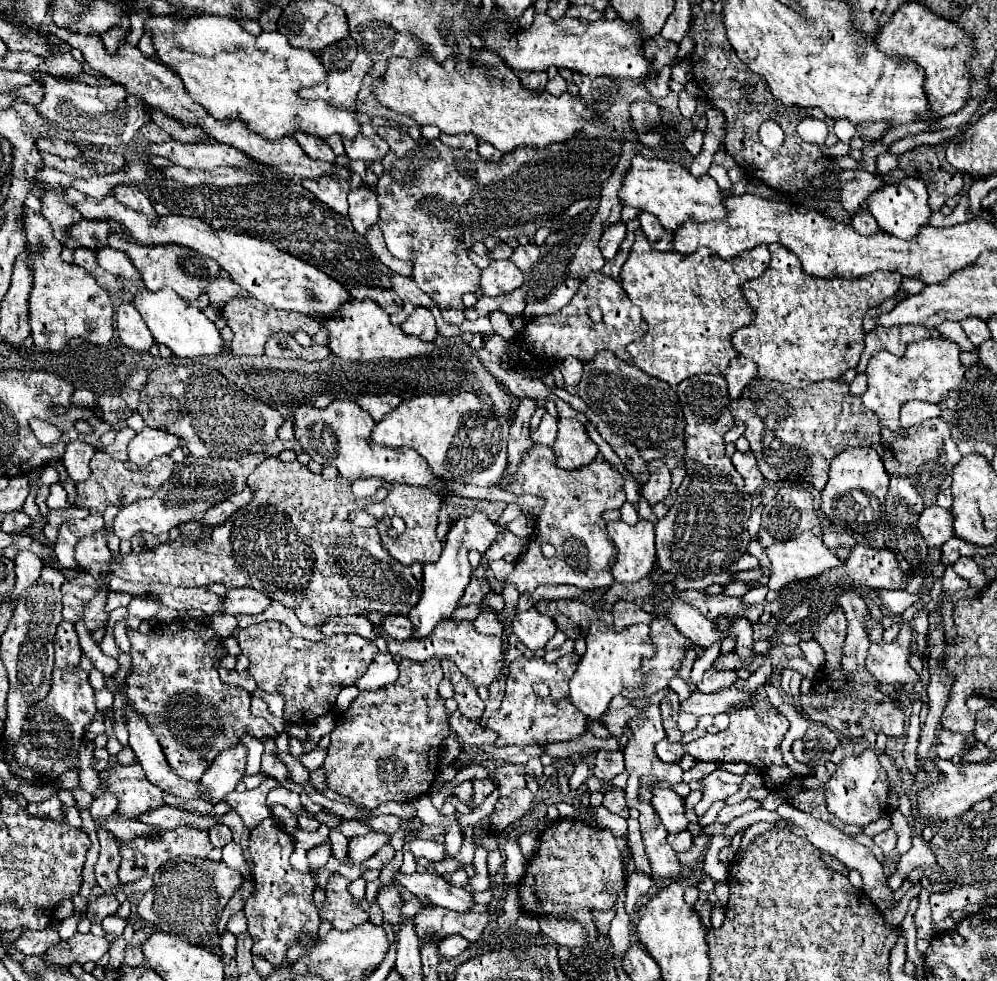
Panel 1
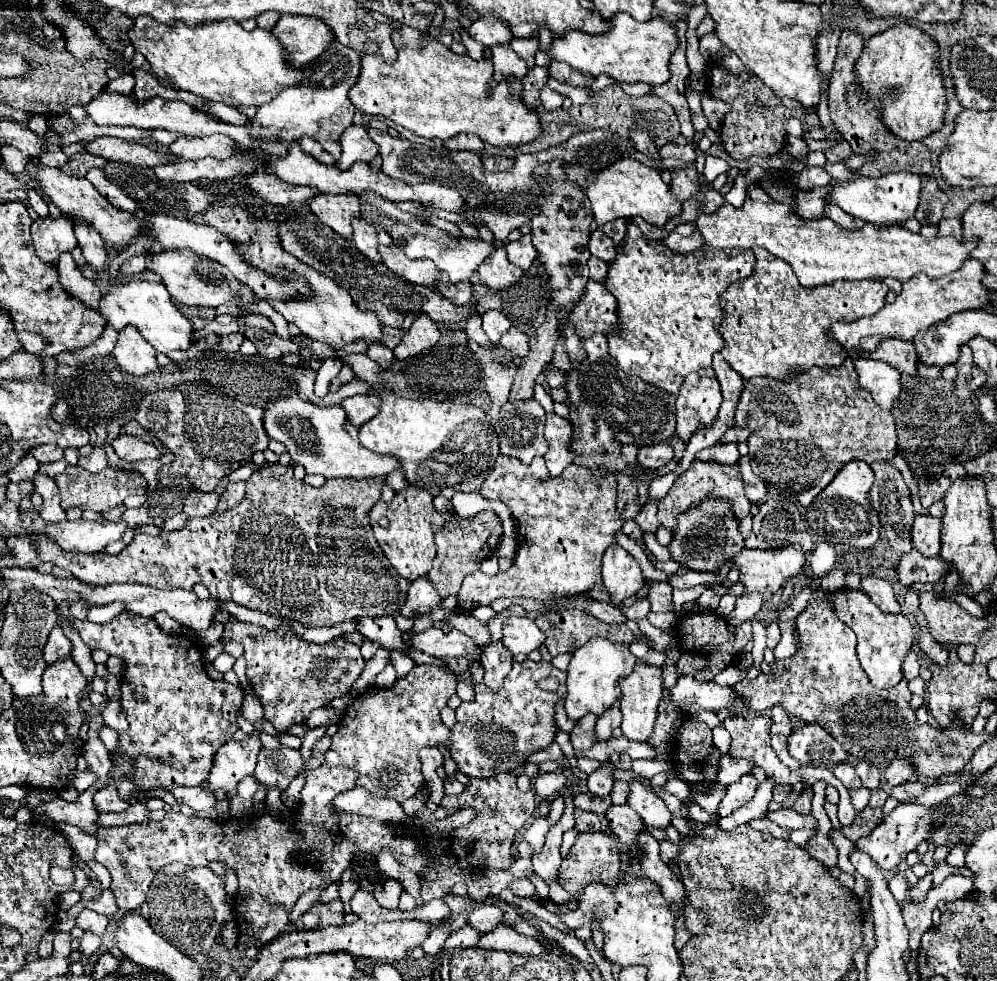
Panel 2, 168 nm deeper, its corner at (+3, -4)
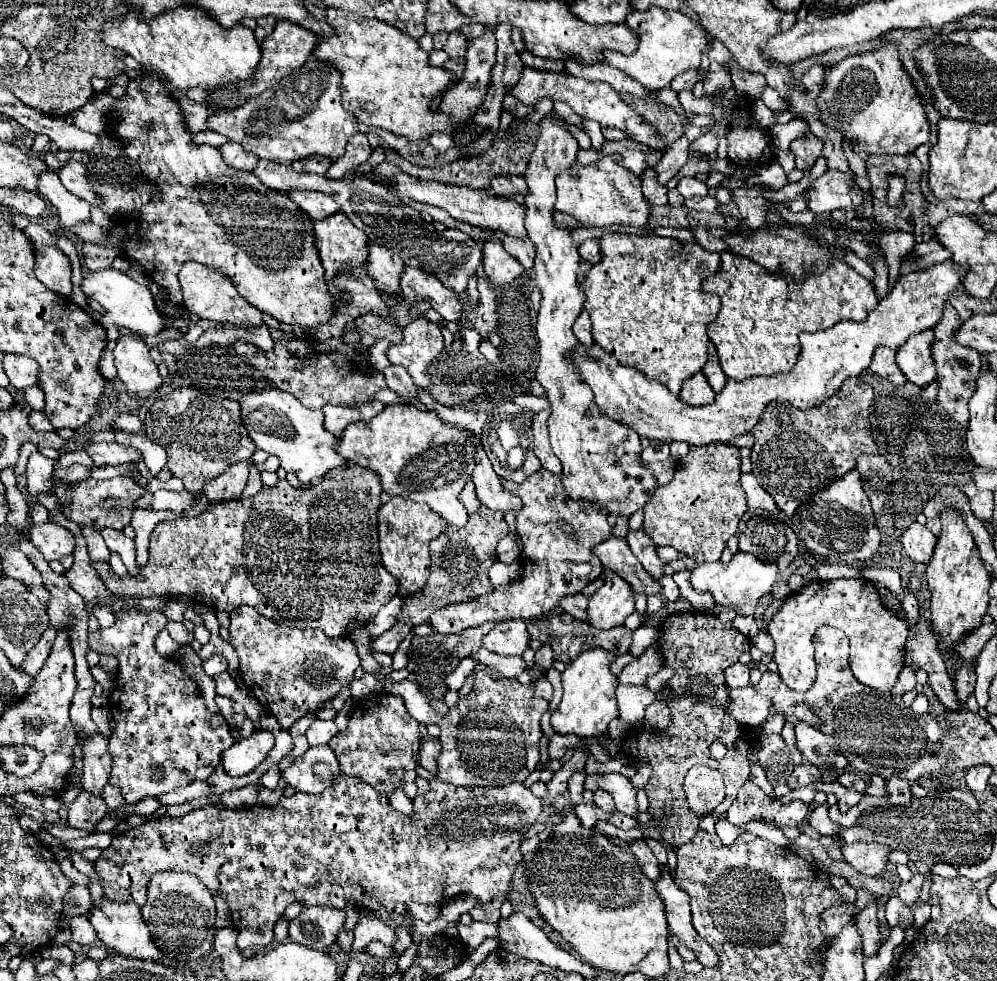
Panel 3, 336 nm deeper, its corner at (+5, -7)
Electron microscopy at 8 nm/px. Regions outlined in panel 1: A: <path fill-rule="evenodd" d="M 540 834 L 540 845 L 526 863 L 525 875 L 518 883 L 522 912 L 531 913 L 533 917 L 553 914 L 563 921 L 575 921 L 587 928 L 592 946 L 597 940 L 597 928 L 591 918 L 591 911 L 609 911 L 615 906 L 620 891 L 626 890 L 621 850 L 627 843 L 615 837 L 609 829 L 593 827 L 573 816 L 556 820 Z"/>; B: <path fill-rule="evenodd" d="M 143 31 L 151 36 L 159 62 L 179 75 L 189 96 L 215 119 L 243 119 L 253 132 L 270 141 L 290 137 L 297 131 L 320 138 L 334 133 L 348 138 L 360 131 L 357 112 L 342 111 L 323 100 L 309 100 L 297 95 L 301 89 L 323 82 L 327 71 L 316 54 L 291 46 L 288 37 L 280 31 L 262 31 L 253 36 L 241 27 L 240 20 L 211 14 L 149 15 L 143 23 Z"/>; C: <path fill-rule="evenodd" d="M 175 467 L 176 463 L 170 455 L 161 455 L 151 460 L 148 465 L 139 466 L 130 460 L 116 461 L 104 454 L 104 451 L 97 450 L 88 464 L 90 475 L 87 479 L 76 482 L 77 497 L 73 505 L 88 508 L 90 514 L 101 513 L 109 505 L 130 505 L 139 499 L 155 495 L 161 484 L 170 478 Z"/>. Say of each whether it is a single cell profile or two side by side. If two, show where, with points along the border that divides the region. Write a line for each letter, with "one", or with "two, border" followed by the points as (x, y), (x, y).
A: one
B: one
C: one

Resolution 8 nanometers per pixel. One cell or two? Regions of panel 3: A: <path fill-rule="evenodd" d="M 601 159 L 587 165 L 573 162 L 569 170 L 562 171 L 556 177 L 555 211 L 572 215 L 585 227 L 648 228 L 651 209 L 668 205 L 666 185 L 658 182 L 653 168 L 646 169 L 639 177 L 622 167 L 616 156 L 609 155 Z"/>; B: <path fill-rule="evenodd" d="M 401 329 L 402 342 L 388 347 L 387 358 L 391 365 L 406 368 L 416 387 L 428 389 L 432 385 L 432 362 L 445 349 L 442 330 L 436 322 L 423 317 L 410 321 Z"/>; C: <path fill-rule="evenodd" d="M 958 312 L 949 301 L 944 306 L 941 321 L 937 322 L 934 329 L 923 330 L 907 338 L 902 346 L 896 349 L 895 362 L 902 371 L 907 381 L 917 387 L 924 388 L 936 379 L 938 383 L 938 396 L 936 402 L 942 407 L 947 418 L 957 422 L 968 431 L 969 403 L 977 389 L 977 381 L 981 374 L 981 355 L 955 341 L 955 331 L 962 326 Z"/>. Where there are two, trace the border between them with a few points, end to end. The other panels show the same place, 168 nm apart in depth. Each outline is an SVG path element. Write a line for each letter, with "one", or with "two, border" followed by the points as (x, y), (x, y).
A: two, border (641, 177), (641, 193), (652, 207)
B: one
C: two, border (933, 329), (934, 340), (930, 345), (930, 354), (935, 365), (935, 378)

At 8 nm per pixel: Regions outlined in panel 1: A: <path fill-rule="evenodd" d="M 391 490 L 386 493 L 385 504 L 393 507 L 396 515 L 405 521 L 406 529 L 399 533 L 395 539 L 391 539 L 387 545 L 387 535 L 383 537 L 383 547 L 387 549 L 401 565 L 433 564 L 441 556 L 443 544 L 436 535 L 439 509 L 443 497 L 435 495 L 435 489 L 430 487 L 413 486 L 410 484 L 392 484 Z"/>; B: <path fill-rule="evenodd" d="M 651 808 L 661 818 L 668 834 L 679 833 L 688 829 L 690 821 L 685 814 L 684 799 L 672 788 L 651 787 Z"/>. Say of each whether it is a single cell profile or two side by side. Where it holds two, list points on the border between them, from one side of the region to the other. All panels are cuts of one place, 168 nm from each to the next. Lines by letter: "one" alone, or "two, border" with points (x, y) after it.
A: one
B: one

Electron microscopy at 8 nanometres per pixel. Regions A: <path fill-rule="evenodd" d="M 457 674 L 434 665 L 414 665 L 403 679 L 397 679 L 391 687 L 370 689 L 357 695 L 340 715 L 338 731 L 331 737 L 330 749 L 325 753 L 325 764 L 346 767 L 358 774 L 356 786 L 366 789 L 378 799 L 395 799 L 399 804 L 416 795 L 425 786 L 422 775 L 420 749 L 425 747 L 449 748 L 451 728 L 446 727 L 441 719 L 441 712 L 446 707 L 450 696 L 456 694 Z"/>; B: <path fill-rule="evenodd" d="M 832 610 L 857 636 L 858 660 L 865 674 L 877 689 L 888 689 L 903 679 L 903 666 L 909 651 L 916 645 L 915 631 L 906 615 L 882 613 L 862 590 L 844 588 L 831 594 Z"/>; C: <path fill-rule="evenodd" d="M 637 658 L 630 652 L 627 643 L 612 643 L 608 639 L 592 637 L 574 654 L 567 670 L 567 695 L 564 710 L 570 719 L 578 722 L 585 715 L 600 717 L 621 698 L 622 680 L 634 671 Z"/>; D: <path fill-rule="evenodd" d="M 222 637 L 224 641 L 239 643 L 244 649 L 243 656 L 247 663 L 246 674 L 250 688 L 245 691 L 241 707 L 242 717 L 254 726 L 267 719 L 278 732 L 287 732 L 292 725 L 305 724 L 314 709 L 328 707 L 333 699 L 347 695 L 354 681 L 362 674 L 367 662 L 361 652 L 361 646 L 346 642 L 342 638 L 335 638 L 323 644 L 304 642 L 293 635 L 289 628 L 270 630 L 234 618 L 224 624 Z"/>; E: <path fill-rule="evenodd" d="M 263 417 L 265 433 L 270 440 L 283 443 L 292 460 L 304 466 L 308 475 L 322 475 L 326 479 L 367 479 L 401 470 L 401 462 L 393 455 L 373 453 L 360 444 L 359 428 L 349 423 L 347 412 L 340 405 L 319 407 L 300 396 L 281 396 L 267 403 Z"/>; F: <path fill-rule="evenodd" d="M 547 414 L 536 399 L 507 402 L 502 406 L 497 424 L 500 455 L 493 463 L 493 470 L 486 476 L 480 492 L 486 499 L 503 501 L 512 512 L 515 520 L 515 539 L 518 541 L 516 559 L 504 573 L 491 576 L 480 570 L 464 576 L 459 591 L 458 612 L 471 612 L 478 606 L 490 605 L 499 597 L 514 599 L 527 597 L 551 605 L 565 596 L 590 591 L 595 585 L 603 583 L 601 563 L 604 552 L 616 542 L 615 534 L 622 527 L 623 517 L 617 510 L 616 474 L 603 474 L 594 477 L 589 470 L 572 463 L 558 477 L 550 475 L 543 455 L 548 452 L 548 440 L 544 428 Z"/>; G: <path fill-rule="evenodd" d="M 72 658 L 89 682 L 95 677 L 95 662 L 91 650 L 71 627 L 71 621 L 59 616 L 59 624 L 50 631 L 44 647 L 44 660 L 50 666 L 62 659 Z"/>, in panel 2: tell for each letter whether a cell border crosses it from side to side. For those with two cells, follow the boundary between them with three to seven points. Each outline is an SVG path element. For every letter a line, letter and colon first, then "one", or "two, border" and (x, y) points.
A: one
B: one
C: one
D: two, border (249, 689), (260, 701), (265, 718)
E: one
F: two, border (501, 453), (518, 458), (525, 463), (529, 463), (538, 454), (542, 456)
G: two, border (59, 623), (72, 644), (71, 657)

